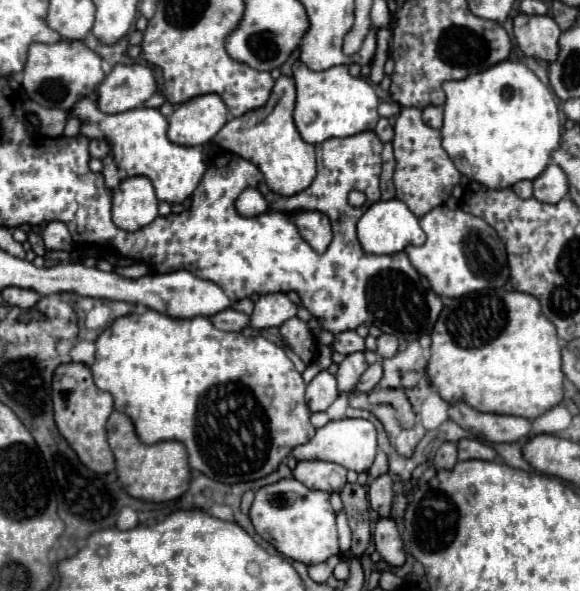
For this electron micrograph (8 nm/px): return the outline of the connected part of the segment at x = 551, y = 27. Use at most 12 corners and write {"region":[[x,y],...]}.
{"region":[[550,16],[514,18],[520,50],[544,64],[560,54]]}

